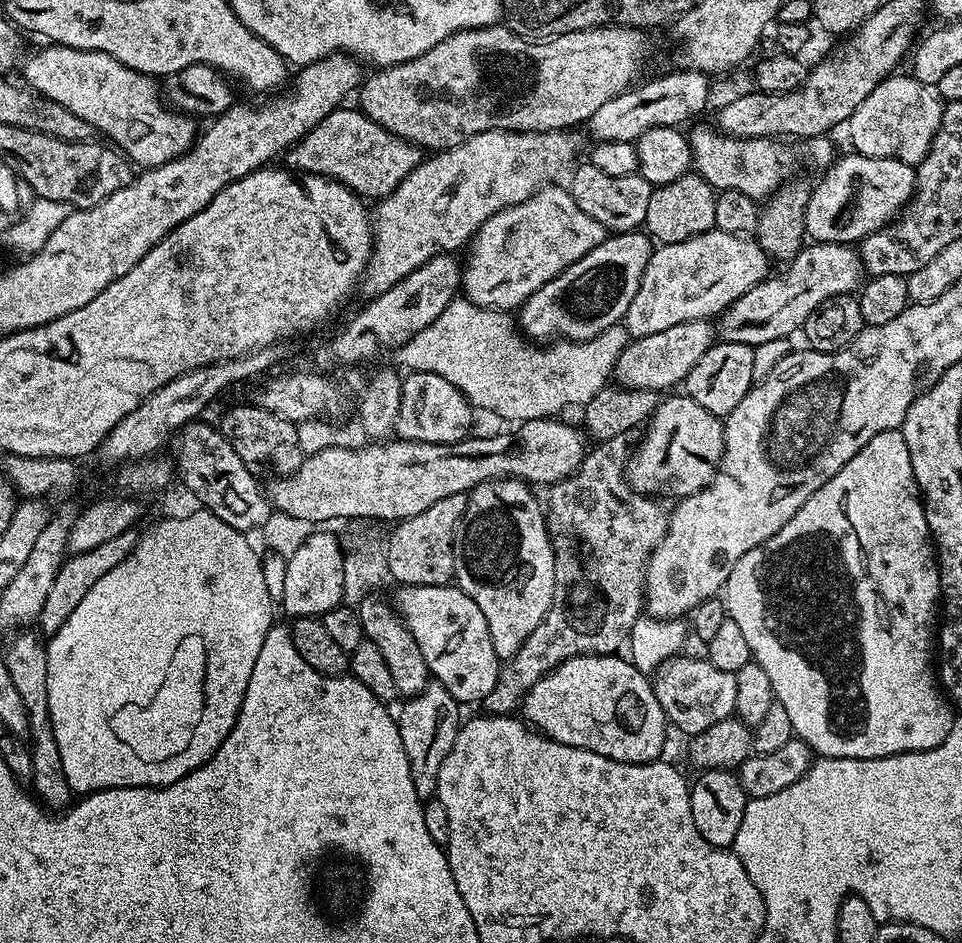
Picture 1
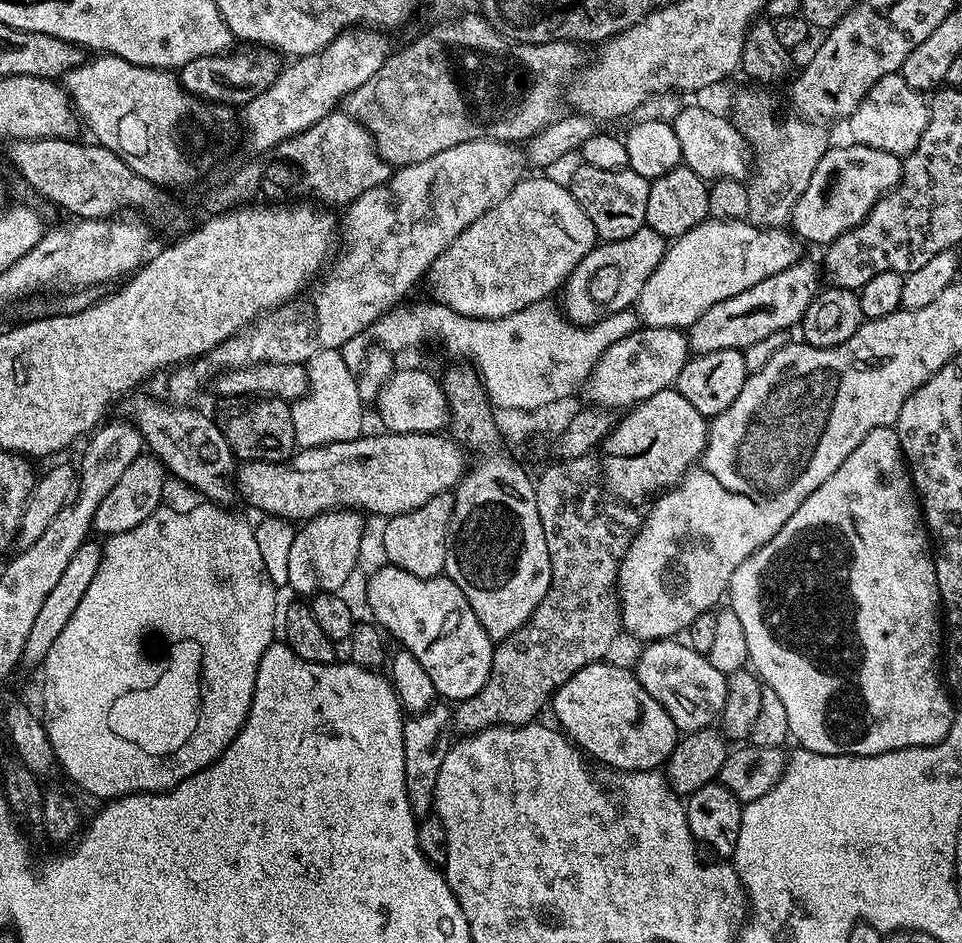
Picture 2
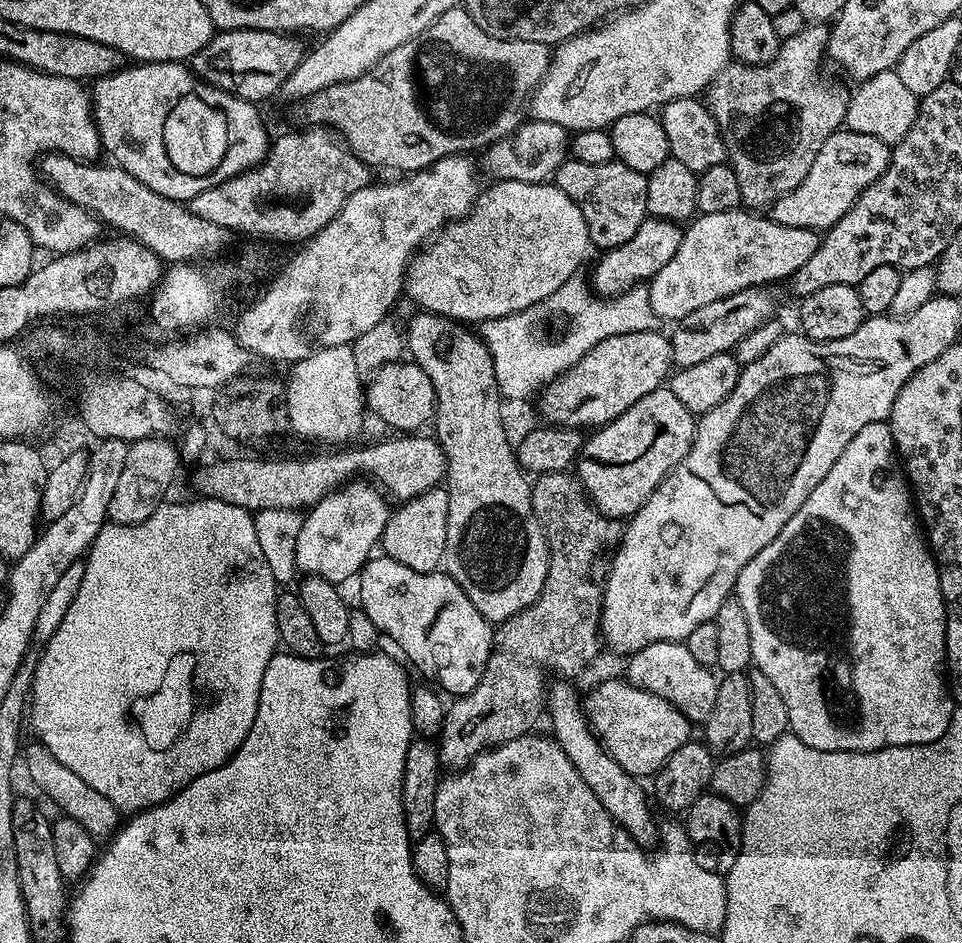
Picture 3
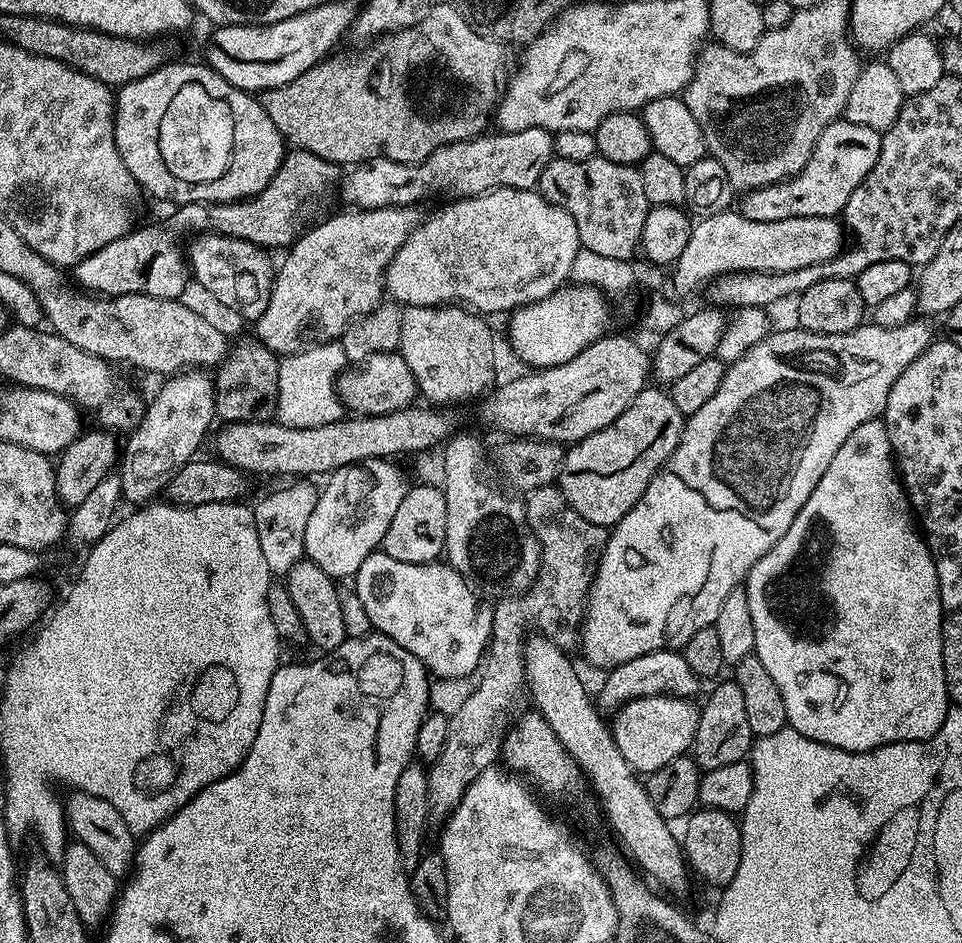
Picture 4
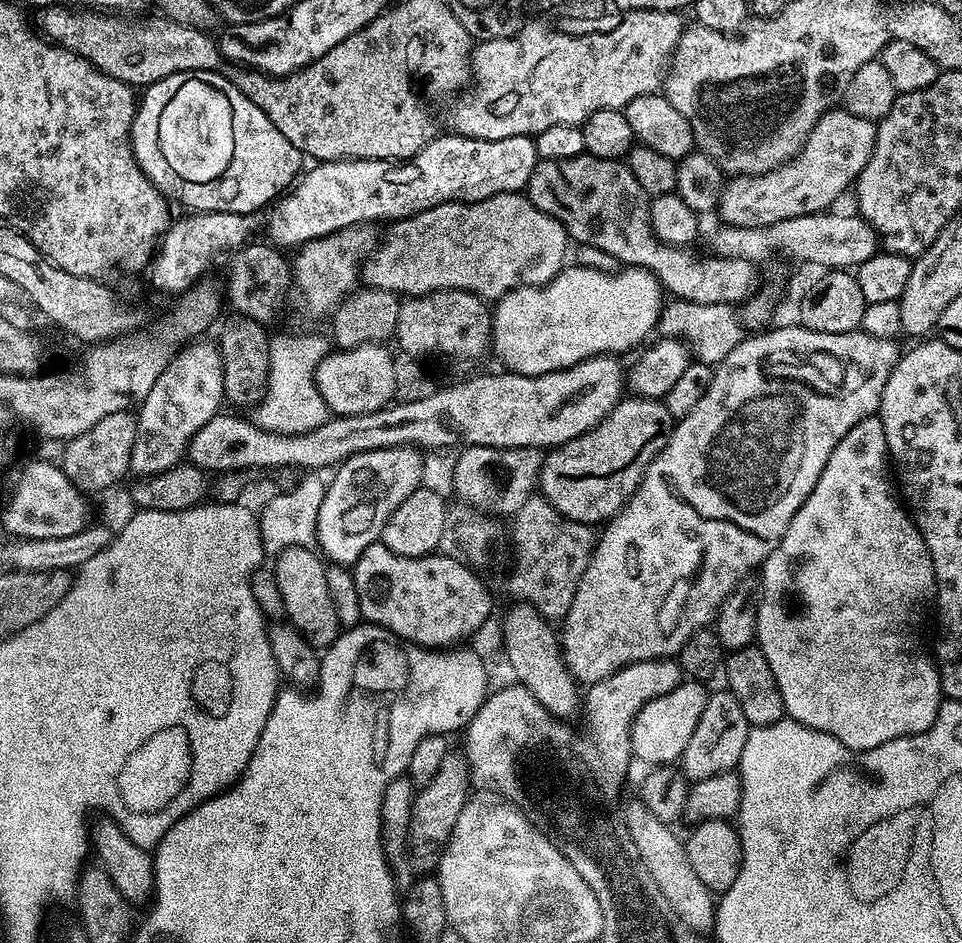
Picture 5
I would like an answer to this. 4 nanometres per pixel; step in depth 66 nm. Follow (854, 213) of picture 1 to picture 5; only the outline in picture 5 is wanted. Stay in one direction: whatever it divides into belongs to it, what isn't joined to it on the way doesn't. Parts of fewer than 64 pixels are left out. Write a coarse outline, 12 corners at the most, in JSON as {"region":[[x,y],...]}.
{"region":[[824,112],[793,160],[731,177],[732,228],[829,211],[860,179],[873,121]]}

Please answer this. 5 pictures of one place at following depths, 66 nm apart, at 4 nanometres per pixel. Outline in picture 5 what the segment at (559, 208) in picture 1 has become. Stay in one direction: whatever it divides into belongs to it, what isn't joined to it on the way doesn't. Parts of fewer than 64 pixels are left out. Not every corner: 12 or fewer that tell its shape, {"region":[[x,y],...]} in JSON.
{"region":[[527,195],[434,206],[360,269],[401,298],[549,284],[570,237]]}

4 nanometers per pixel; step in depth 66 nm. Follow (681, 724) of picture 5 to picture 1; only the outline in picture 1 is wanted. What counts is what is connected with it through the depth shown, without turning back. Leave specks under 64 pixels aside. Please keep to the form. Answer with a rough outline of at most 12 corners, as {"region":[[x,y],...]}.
{"region":[[575,656],[524,695],[552,740],[623,764],[665,755],[652,680]]}

